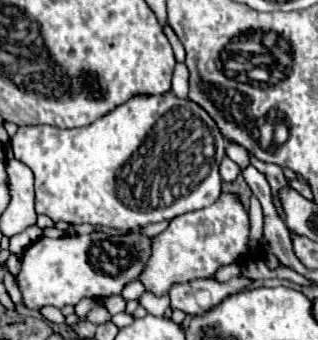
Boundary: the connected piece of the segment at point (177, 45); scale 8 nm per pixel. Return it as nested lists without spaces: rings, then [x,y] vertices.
[[[166,25],[164,27],[164,35],[168,37],[168,41],[170,41],[170,45],[172,45],[172,49],[174,49],[174,55],[176,55],[176,61],[178,63],[184,63],[184,57],[186,57],[186,53],[184,53],[184,47],[182,47],[182,43],[178,41],[178,37],[176,37],[176,33]]]

